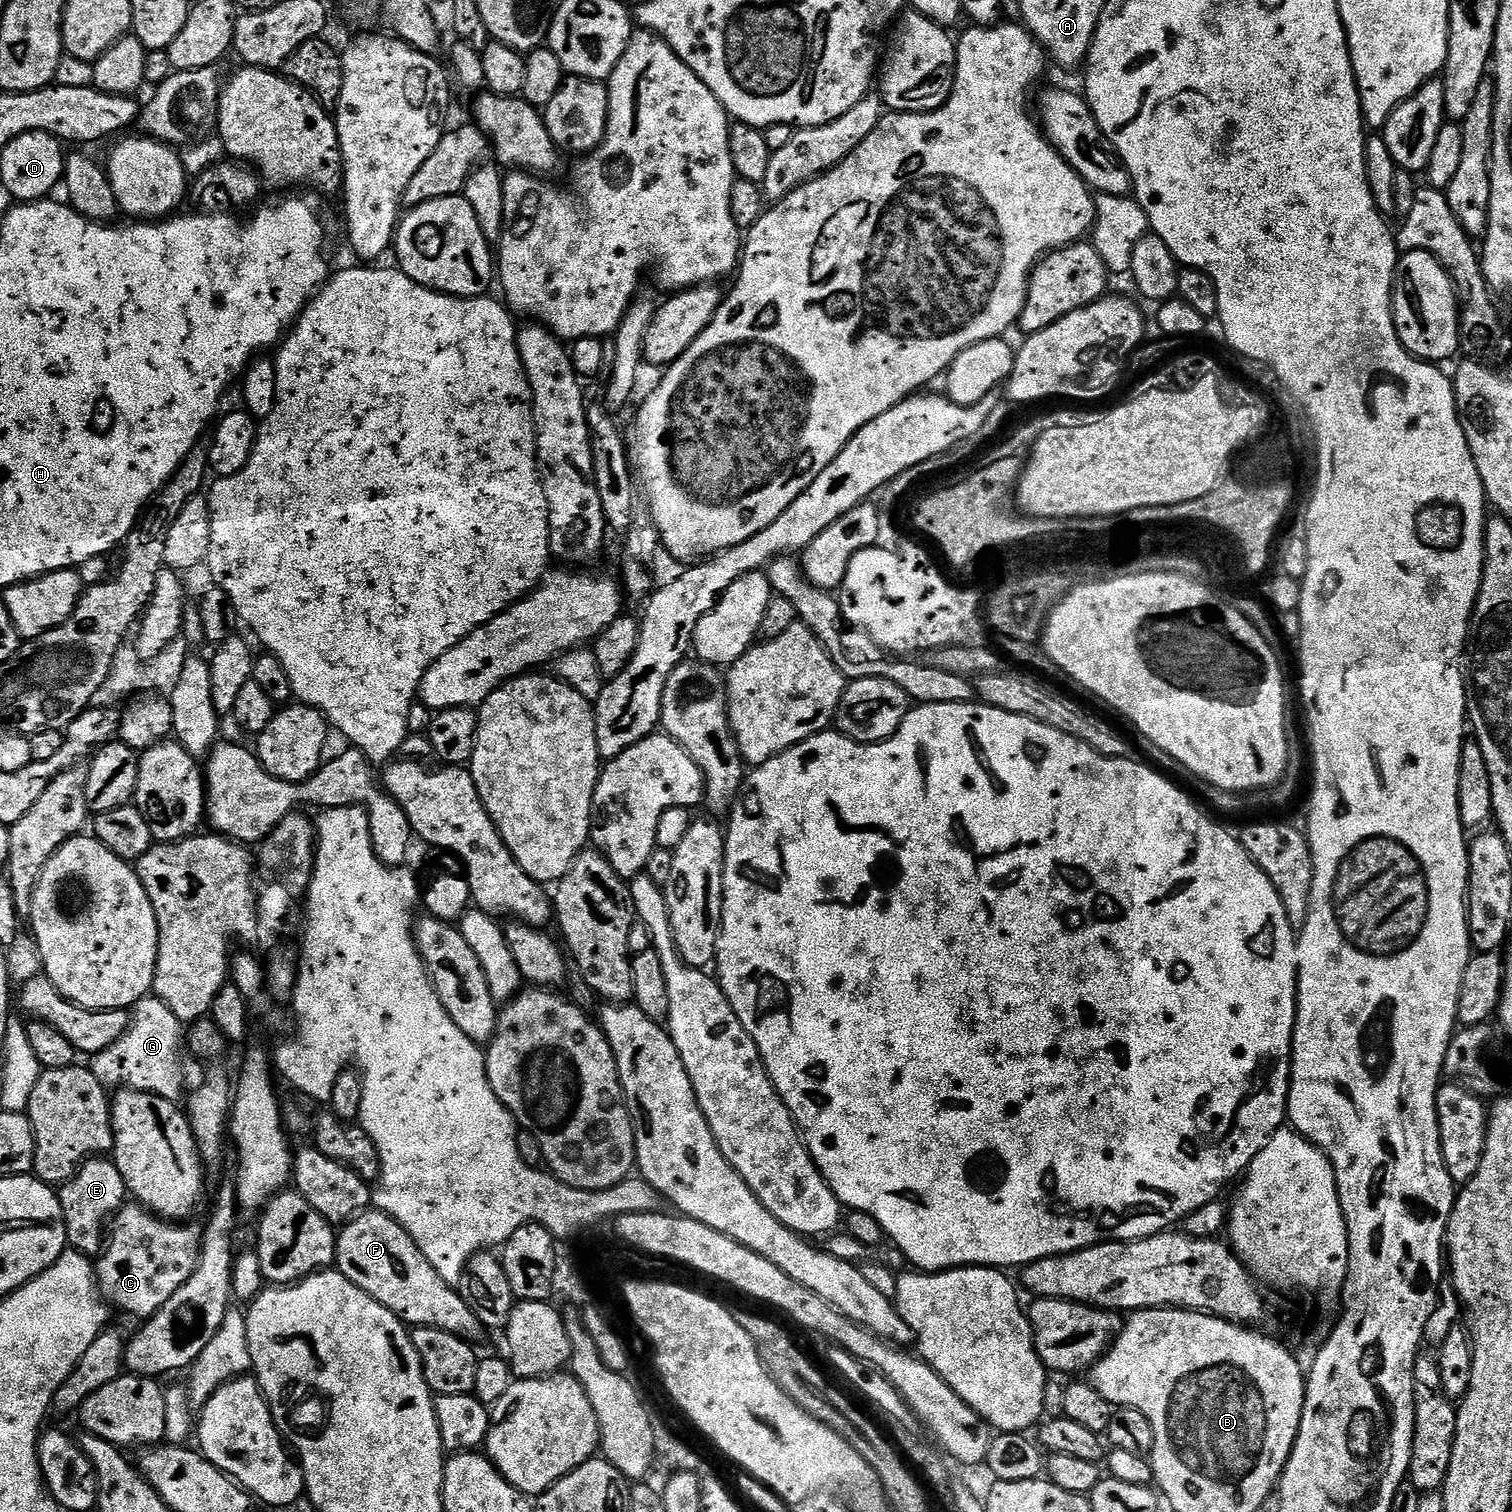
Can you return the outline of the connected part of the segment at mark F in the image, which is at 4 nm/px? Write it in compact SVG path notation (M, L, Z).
M379 1210L361 1212L339 1229L336 1237L335 1271L342 1273L358 1290L366 1290L370 1298L382 1302L405 1325L415 1328L437 1328L475 1342L486 1332L474 1318L470 1306L453 1285L447 1284L426 1262L426 1254L418 1250L414 1238L397 1220Z

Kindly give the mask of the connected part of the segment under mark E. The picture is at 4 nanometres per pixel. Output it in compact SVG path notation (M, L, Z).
M89 1158L64 1184L59 1185L58 1195L62 1218L66 1226L68 1248L86 1257L99 1257L106 1243L106 1225L124 1207L129 1195L115 1159Z

